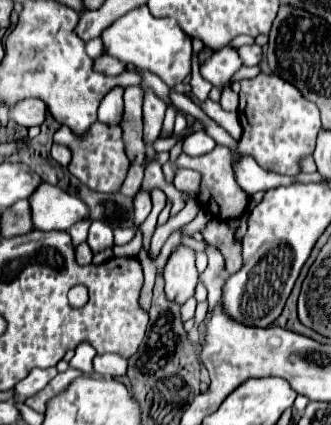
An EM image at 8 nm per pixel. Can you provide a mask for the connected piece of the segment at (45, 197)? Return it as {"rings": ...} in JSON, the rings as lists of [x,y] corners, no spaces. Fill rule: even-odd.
{"rings":[[[50,183],[38,185],[38,189],[28,197],[32,225],[40,231],[66,231],[70,227],[70,217],[80,217],[84,205],[80,199],[70,197],[64,189]]]}

